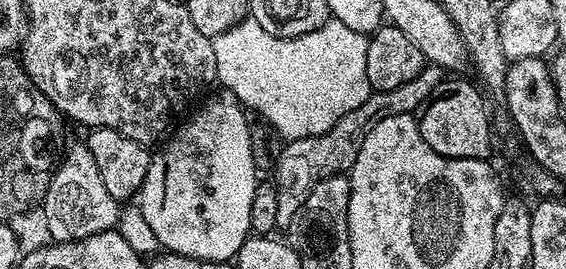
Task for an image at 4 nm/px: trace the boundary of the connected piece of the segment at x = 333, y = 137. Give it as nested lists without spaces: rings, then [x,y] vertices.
[[[432,64],[426,65],[424,70],[415,76],[407,84],[399,88],[391,88],[391,92],[378,90],[370,93],[369,99],[355,112],[347,112],[326,134],[316,134],[310,138],[295,138],[286,141],[281,146],[281,155],[277,157],[277,165],[272,171],[272,181],[277,188],[279,200],[278,227],[287,228],[293,222],[294,216],[300,212],[301,205],[311,196],[311,188],[319,184],[324,178],[330,178],[333,174],[347,172],[355,164],[355,156],[359,156],[359,148],[363,148],[363,140],[371,128],[379,120],[387,116],[399,116],[400,114],[413,114],[420,111],[428,102],[433,90],[443,80],[441,67]]]

